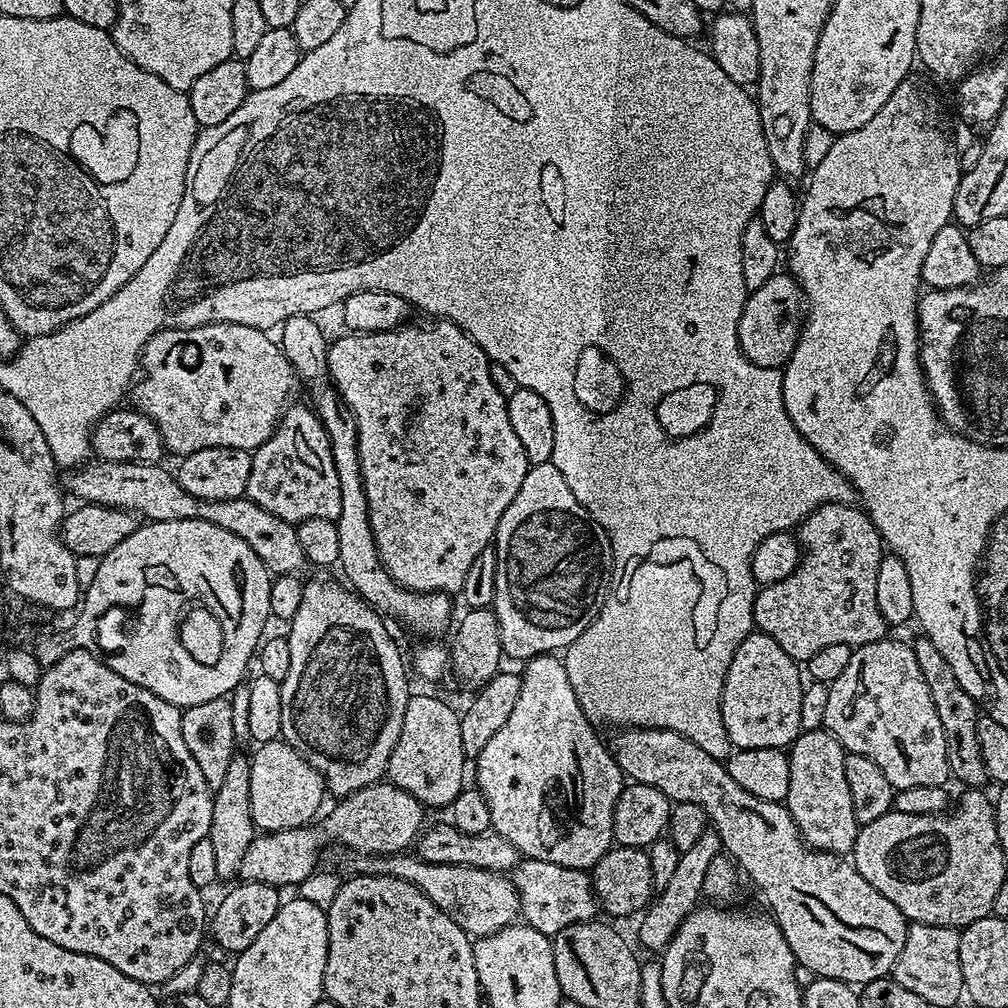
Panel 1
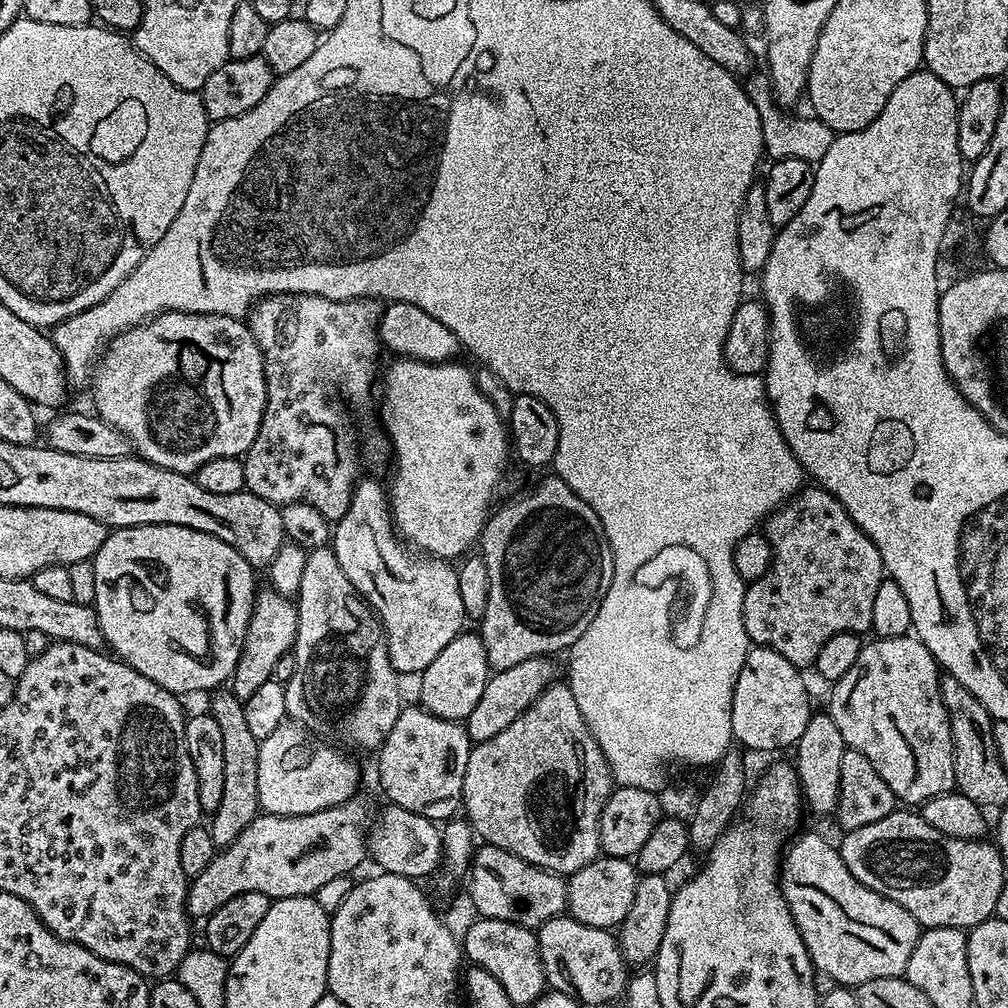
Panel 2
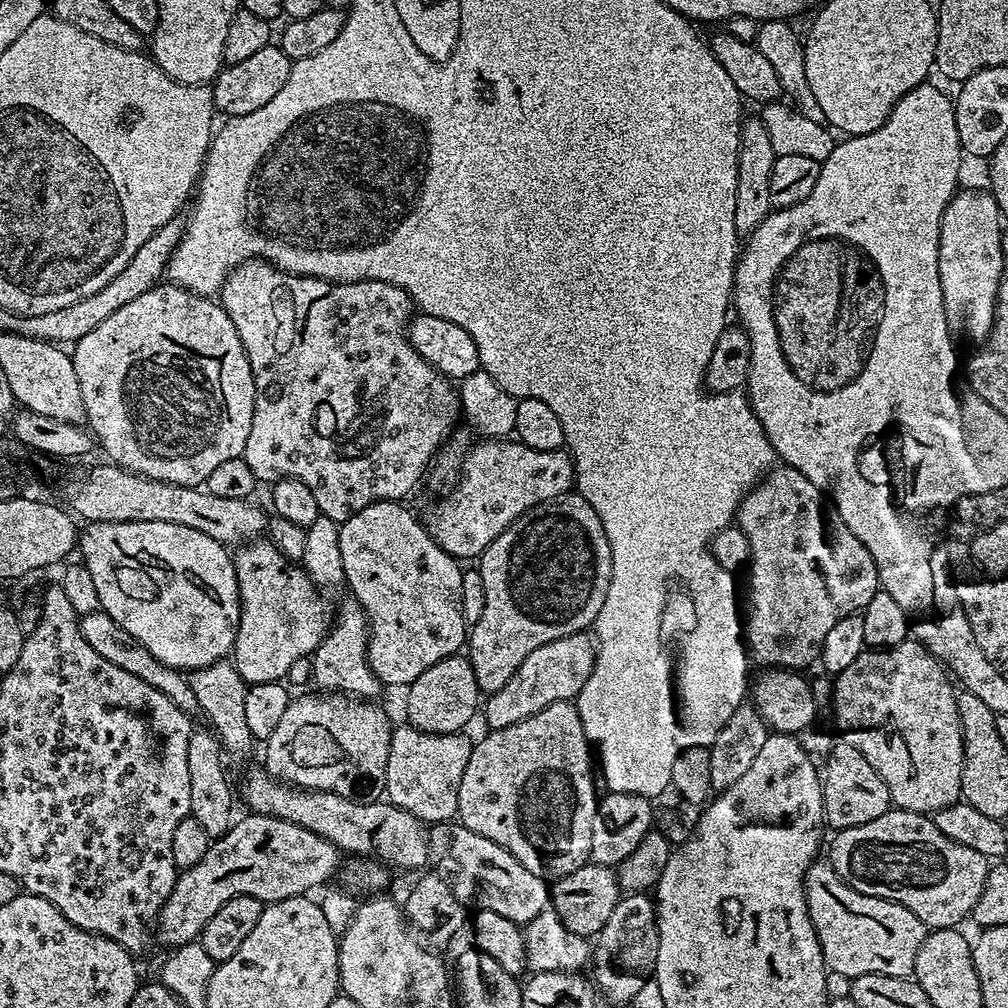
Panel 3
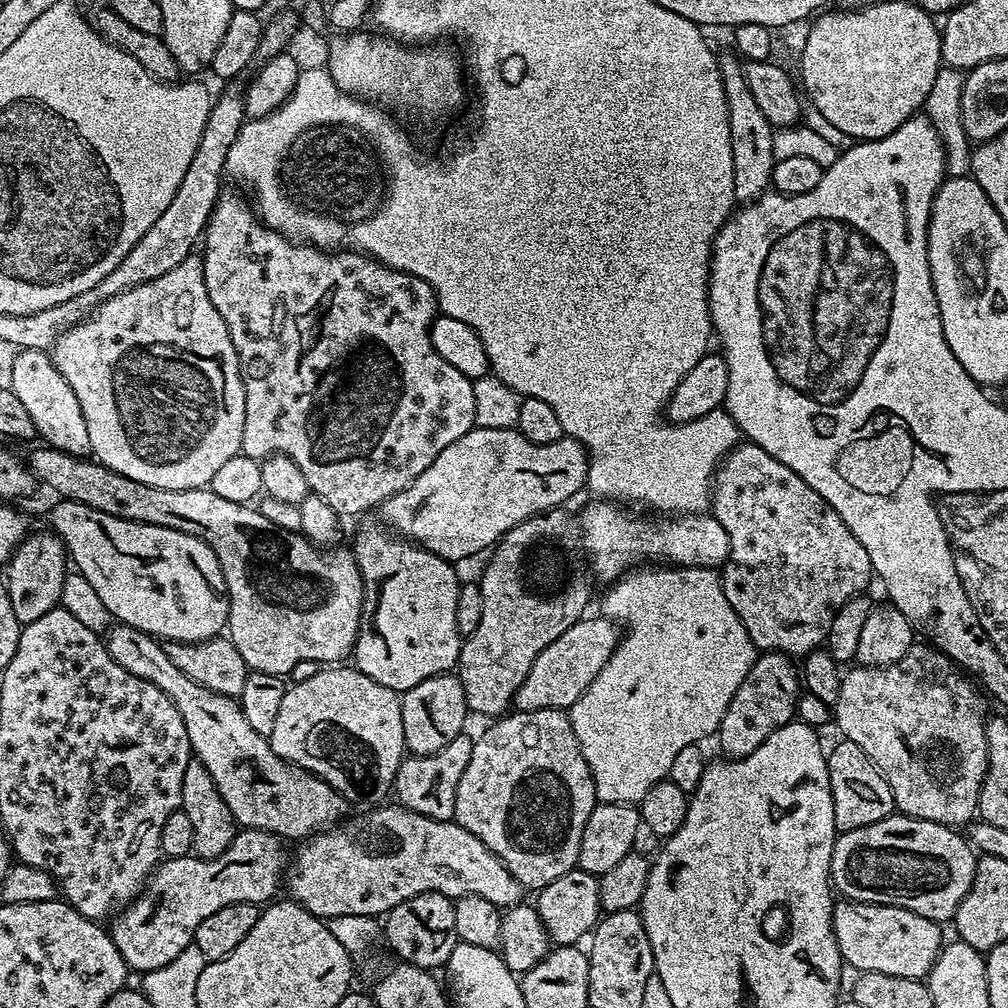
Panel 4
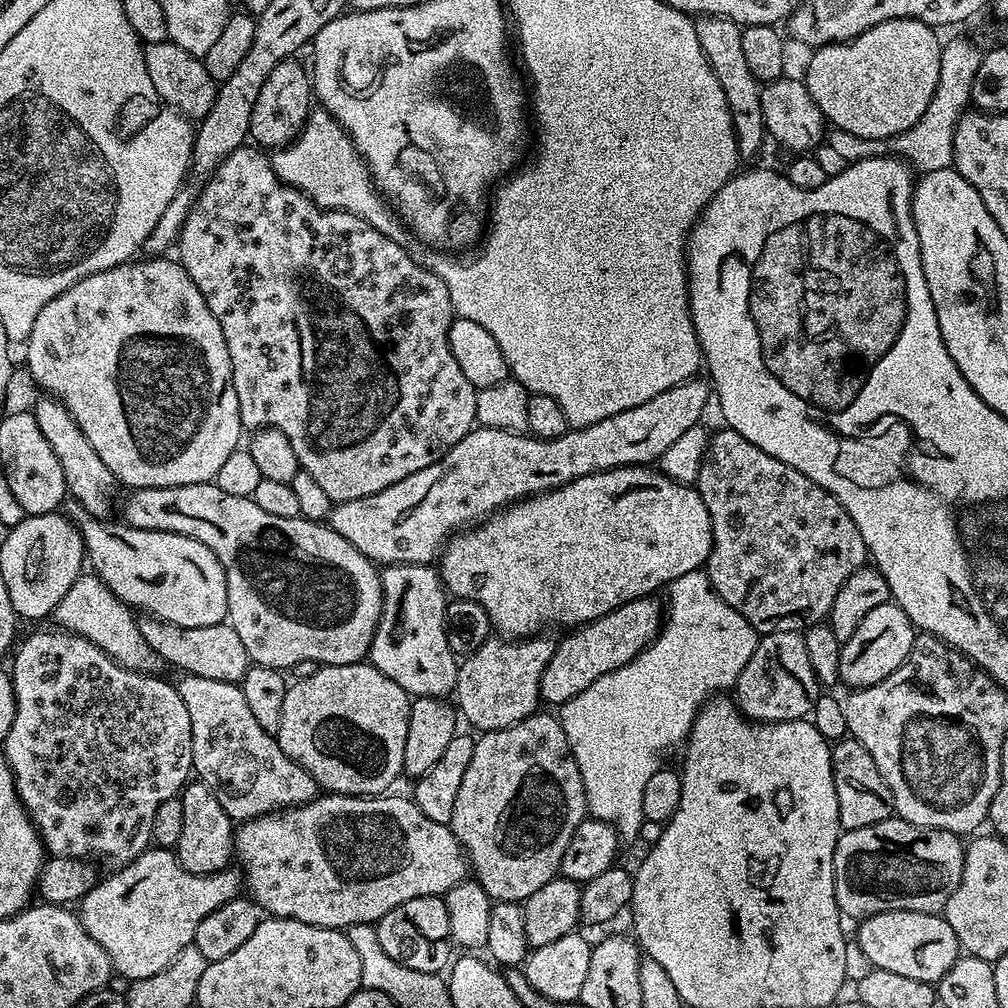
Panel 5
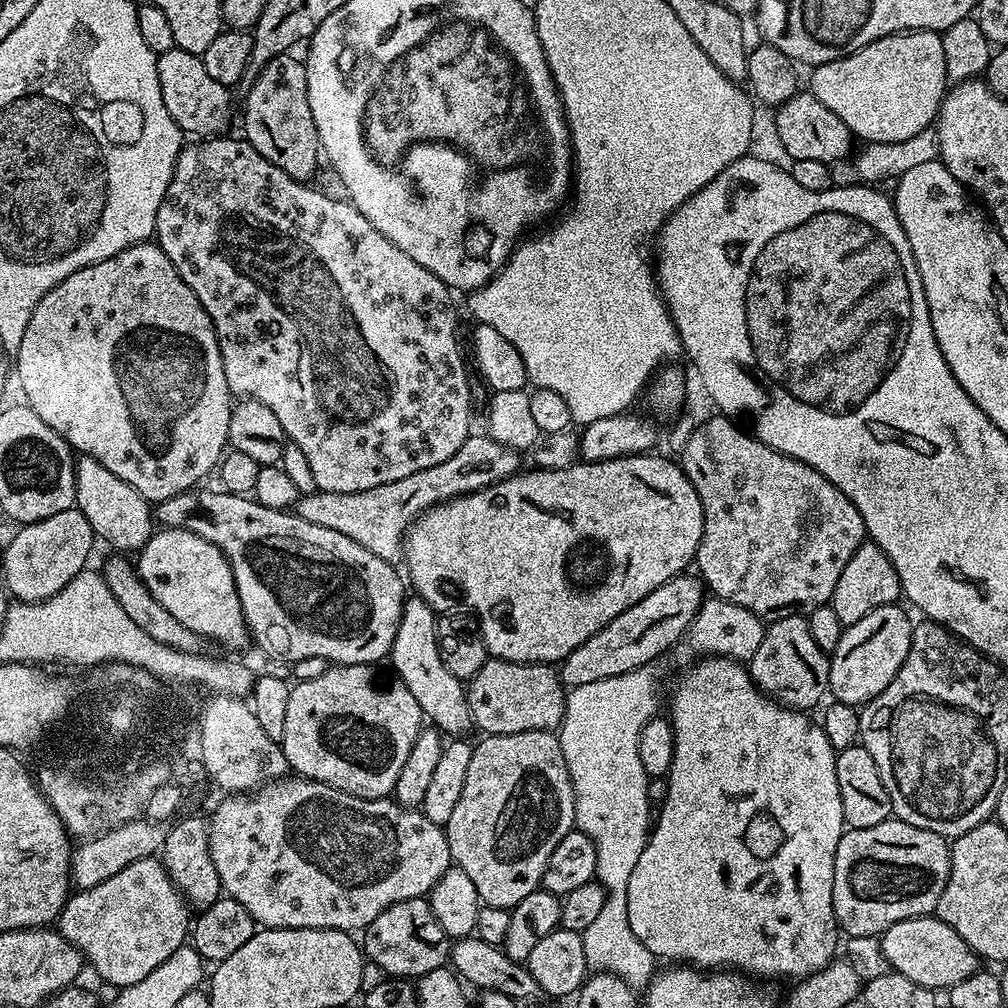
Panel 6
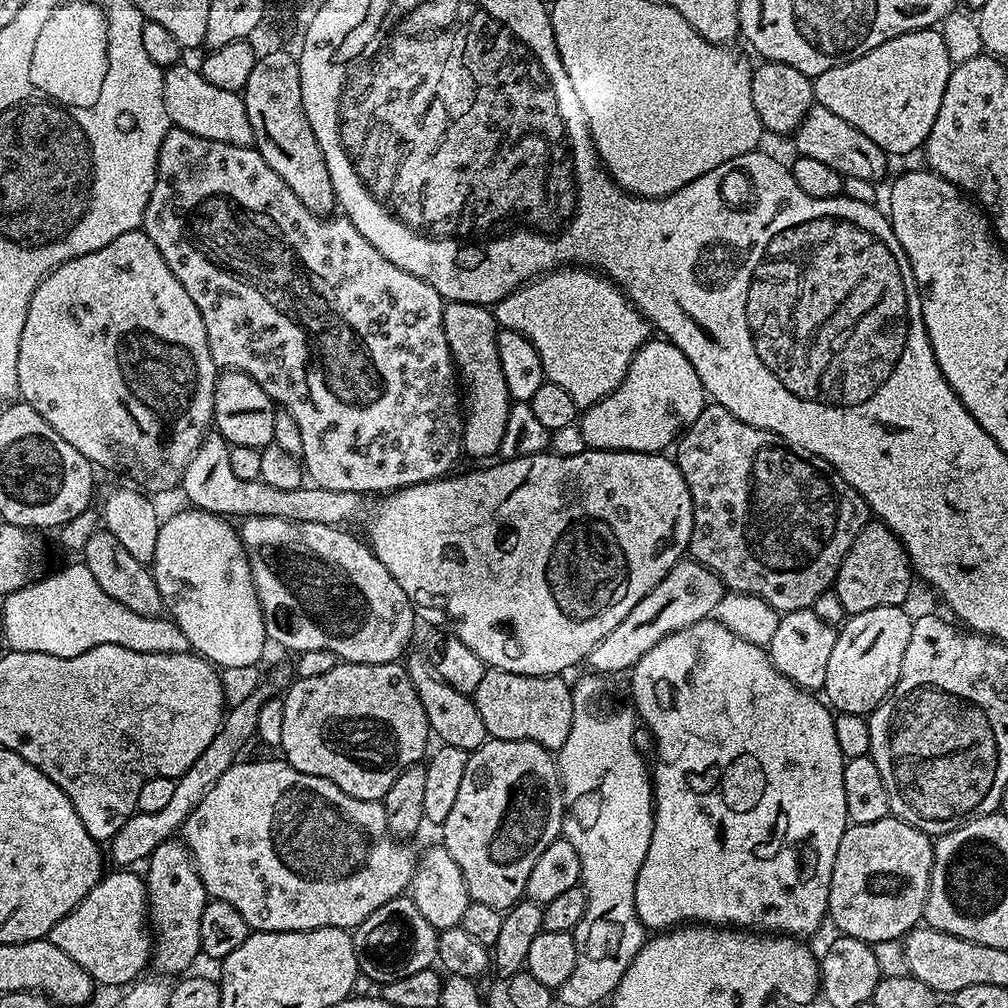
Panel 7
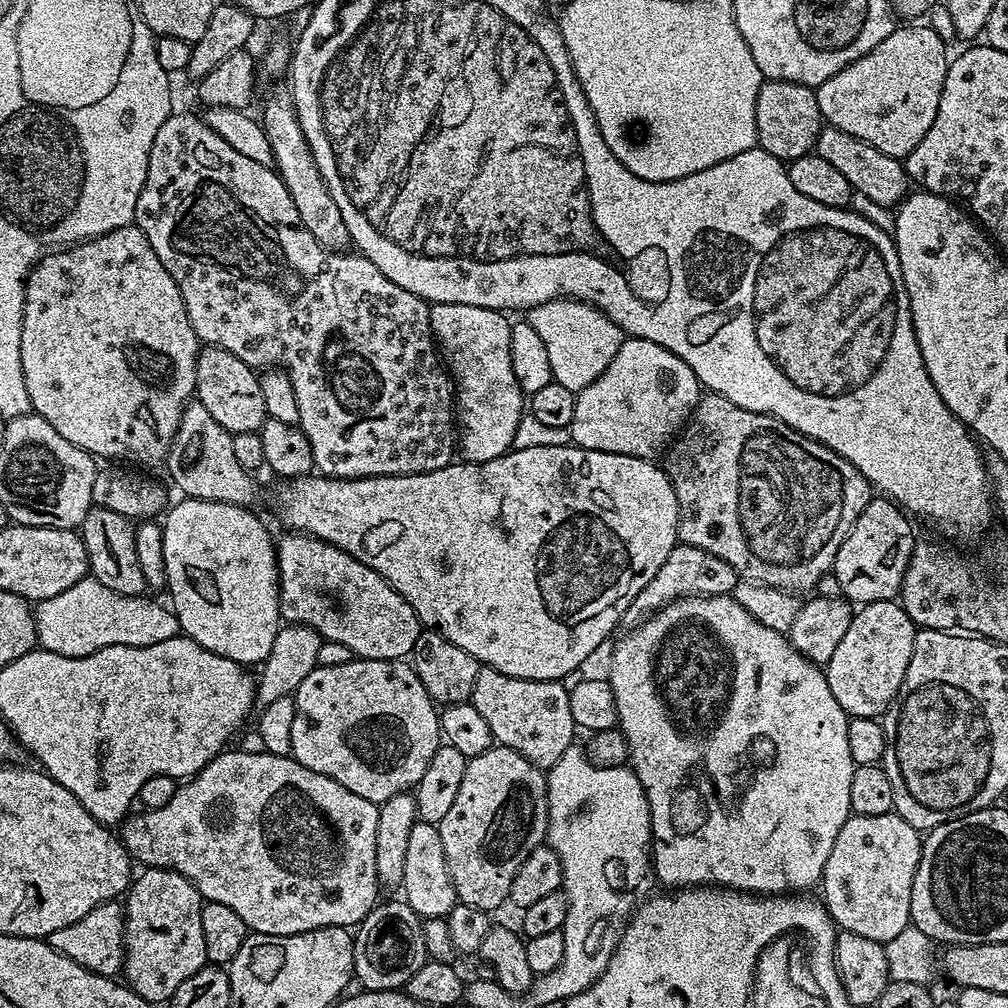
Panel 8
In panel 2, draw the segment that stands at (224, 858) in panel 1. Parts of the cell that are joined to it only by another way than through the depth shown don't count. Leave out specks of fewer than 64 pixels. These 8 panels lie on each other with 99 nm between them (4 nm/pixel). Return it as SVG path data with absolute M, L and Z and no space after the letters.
M220 690L212 698L210 714L222 730L222 751L225 759L223 762L222 802L219 803L218 810L211 813L210 827L216 847L221 849L228 847L230 842L234 842L234 838L238 838L238 834L242 834L242 830L246 830L246 826L250 826L252 819L261 811L258 802L260 741L254 738L254 734L250 734L243 703L234 693L230 690Z

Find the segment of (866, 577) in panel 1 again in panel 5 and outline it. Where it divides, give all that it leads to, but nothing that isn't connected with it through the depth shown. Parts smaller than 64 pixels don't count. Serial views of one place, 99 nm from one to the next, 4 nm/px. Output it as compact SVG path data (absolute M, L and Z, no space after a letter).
M721 429L711 433L694 481L710 514L712 549L706 571L712 589L734 606L758 634L794 632L821 623L834 606L842 582L865 567L869 559L868 547L862 542L862 534L858 534L858 526L854 526L854 518L846 514L838 498L806 478L806 474L778 462L766 450L758 450L754 442L746 442L734 429Z

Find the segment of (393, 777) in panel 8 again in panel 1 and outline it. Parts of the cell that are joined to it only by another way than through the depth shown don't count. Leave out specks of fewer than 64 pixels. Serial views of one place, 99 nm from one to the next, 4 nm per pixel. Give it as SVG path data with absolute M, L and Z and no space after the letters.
M283 738L266 742L255 750L257 752L250 756L250 814L257 829L266 833L311 825L326 797L322 774Z

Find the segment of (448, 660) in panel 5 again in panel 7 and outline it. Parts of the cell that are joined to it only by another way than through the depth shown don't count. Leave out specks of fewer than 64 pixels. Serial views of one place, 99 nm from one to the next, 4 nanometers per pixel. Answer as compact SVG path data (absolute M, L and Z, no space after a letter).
M423 654L410 656L406 660L408 677L411 678L414 690L418 694L418 702L422 702L422 710L426 710L431 735L435 739L437 736L440 744L458 746L468 753L481 748L484 741L489 739L489 734L486 726L482 726L482 714L478 714L475 699L454 690L454 686L442 682L442 678L438 678L438 674L428 664L427 656Z

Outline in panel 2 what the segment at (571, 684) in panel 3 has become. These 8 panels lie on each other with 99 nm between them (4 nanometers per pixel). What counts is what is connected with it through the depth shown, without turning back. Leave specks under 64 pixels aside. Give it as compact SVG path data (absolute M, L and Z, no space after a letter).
M548 656L526 658L526 662L518 662L518 666L510 666L501 672L493 671L486 682L486 690L482 690L482 698L470 710L466 727L469 738L476 744L494 738L494 734L502 734L518 714L522 714L537 700L557 679L555 659Z

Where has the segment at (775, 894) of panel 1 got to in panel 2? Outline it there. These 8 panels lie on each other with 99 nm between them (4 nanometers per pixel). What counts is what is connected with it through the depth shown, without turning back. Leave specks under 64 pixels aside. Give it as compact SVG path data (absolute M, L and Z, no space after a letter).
M803 832L795 837L797 840L793 844L791 841L787 845L783 853L780 888L798 934L802 934L802 942L810 954L813 969L817 973L825 972L832 982L840 986L855 986L870 982L870 978L904 976L910 954L914 954L914 946L922 931L920 923L912 917L910 910L902 910L898 902L858 882L858 878L850 874L846 862L842 862L839 847L835 843L827 844L816 832Z

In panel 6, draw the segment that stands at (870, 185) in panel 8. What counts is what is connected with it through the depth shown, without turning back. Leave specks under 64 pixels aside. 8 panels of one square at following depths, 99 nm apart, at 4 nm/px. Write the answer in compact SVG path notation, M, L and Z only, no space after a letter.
M797 90L785 104L779 105L775 112L776 136L780 139L789 161L814 158L814 162L831 166L853 155L854 137L846 122L842 122L842 118L838 118L834 110L822 106L822 102L818 102L818 98L811 90Z

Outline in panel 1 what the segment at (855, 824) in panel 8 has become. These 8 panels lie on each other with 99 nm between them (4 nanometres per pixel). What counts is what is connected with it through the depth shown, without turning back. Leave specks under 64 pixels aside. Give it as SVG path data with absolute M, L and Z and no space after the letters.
M964 790L951 810L927 816L926 814L904 814L898 811L882 814L874 822L860 825L860 833L850 853L858 874L878 890L898 910L904 919L914 924L929 924L962 930L978 918L989 915L994 906L994 898L1006 882L1002 846L998 842L998 826L993 801L988 800L984 790Z

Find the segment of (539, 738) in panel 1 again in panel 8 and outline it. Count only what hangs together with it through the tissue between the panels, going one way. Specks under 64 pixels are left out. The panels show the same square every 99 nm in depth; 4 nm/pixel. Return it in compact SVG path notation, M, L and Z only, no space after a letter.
M493 746L488 748L482 754L471 757L466 766L466 774L462 778L462 787L458 789L458 798L454 798L450 811L446 818L438 825L442 834L442 850L446 850L446 866L450 870L450 878L454 882L457 901L466 906L474 906L478 910L489 914L495 913L495 908L500 908L503 904L509 903L510 882L514 882L514 874L518 874L518 866L526 862L526 857L530 855L530 850L534 850L540 844L545 843L548 834L548 778L547 775L538 767L528 761L525 756L518 754L509 748Z

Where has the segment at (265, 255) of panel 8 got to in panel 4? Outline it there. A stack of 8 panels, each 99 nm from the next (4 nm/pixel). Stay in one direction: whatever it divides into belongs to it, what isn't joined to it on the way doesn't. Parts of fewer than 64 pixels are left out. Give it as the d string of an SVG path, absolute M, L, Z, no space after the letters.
M225 191L217 200L214 210L210 214L208 224L204 228L202 237L202 248L204 244L204 252L202 251L202 259L204 262L204 281L206 282L206 294L210 294L210 302L214 302L214 310L218 310L218 314L222 314L222 322L226 322L226 330L230 330L230 342L234 342L234 350L238 354L238 362L240 363L240 373L242 374L242 386L246 390L246 422L242 430L242 446L241 453L255 460L261 461L265 456L288 456L294 462L298 462L298 470L302 470L302 474L306 474L306 482L310 489L311 495L326 498L326 502L330 502L330 506L334 506L334 510L341 518L348 516L360 516L363 512L379 509L380 505L386 503L394 494L398 494L398 490L402 490L406 486L410 486L410 482L414 482L414 478L418 478L418 474L422 474L422 470L426 470L426 466L430 466L430 462L434 462L434 458L438 458L438 454L442 454L442 450L446 450L446 446L450 446L450 442L458 442L458 438L462 438L462 434L466 434L475 425L475 404L474 404L474 384L473 380L466 378L466 374L462 374L462 370L454 370L454 366L450 366L450 362L446 362L446 358L442 358L442 354L438 354L438 350L434 350L434 342L432 341L432 324L438 315L436 307L436 295L434 290L422 278L418 278L409 272L402 270L393 270L387 268L385 264L379 260L373 260L371 256L365 256L363 252L350 252L347 250L332 251L317 248L308 242L293 242L280 232L276 232L272 228L267 228L264 221L256 215L251 207L244 205L244 200L234 193Z

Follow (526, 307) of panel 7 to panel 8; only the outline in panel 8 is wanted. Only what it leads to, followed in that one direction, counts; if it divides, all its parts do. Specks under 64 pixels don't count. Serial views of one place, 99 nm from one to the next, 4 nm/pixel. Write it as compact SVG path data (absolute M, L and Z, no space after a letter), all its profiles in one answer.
M561 298L542 302L527 309L526 319L534 330L538 330L542 342L546 342L546 354L550 354L550 370L554 373L555 383L574 393L590 386L590 382L594 382L594 378L614 362L614 354L618 354L626 339L626 333L619 324L585 300Z

